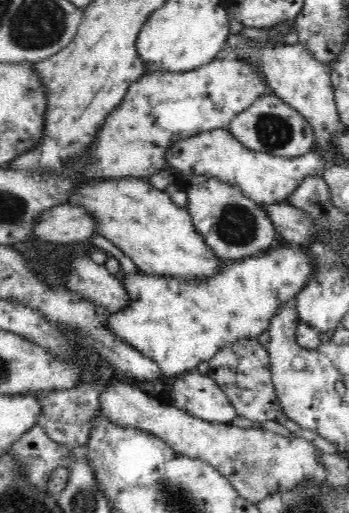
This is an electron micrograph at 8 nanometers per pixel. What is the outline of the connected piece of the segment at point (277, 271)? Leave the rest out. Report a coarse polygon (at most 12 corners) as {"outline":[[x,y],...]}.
{"outline":[[294,246],[202,279],[120,274],[109,329],[165,376],[257,338],[316,273]]}

